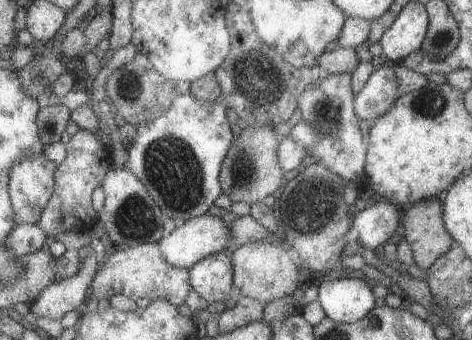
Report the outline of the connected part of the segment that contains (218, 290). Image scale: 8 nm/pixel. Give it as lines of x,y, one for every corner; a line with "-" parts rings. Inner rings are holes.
227,252
209,255
191,268
191,284
210,304
226,302
233,288
233,263

